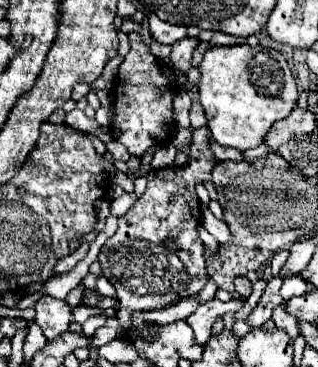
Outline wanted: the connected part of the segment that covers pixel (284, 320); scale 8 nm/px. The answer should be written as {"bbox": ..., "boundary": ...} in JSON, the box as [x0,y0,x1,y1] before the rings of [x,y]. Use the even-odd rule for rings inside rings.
{"bbox":[272,301,298,339],"boundary":[[[282,301],[276,307],[276,311],[272,313],[272,319],[274,319],[274,323],[276,323],[278,329],[288,329],[288,335],[292,339],[298,337],[298,321],[290,313],[286,313],[286,301]]]}

